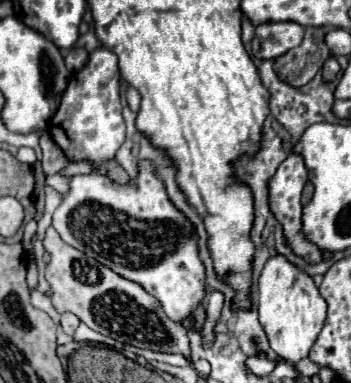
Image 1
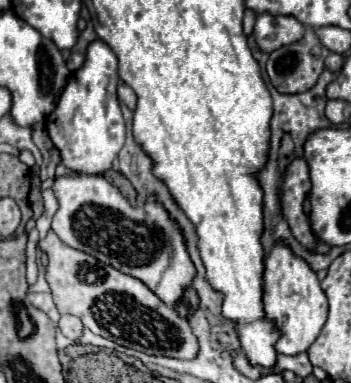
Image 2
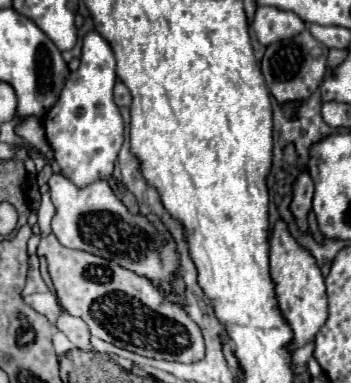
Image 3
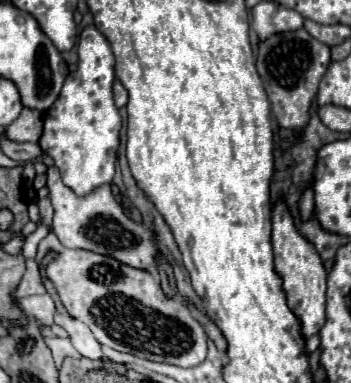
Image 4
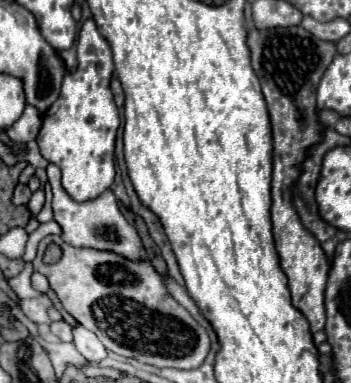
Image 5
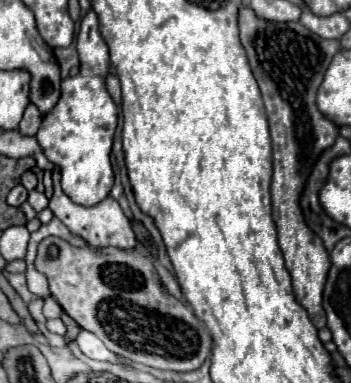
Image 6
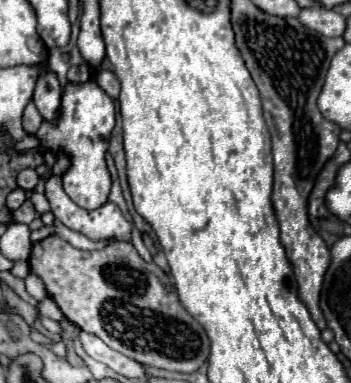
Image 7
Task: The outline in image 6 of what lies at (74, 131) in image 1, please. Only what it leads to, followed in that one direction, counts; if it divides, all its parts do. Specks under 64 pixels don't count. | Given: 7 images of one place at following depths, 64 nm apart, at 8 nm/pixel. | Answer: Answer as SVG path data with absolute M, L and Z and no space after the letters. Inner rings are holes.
M88 12L76 38L80 72L62 80L62 94L58 104L42 120L36 134L46 158L62 172L62 190L82 206L92 206L110 194L114 172L110 164L112 138L118 126L118 108L106 90L106 76L110 70L110 54L98 30L98 18Z

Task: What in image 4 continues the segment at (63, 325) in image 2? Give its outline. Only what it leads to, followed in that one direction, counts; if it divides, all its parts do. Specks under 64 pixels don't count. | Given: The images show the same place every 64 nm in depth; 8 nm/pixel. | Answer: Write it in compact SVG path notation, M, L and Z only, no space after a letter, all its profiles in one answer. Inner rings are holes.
M60 314L60 320L58 320L56 324L62 326L62 328L68 332L74 348L76 348L82 356L92 358L92 360L94 360L94 358L104 358L98 340L92 336L90 328L88 328L84 322L80 322L80 320L72 318L72 316L62 316L62 314Z

